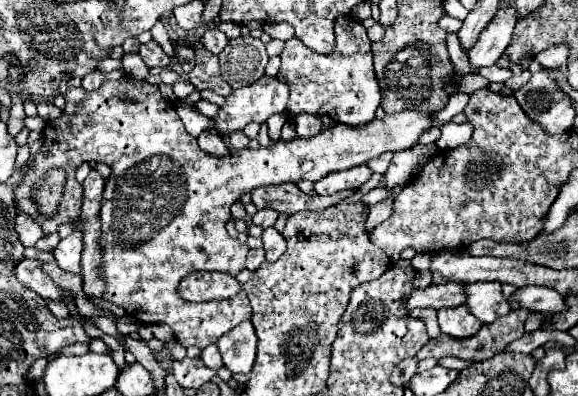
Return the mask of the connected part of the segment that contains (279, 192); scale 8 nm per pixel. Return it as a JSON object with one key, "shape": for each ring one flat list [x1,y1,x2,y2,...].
{"shape":[[284,183,284,185,266,185,266,187,258,187,254,189,252,195,252,203,256,205,256,209,274,209,276,213,286,213,286,215,294,215,298,211,320,211,330,207,332,203,338,203,340,199,346,199,350,195,358,193,356,189,344,189,340,193,334,195,304,195,296,185,292,183]]}

